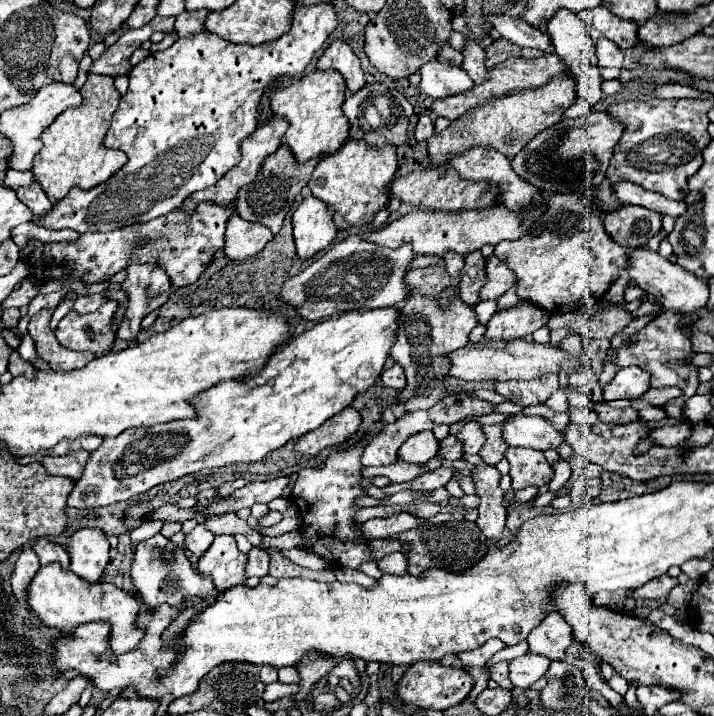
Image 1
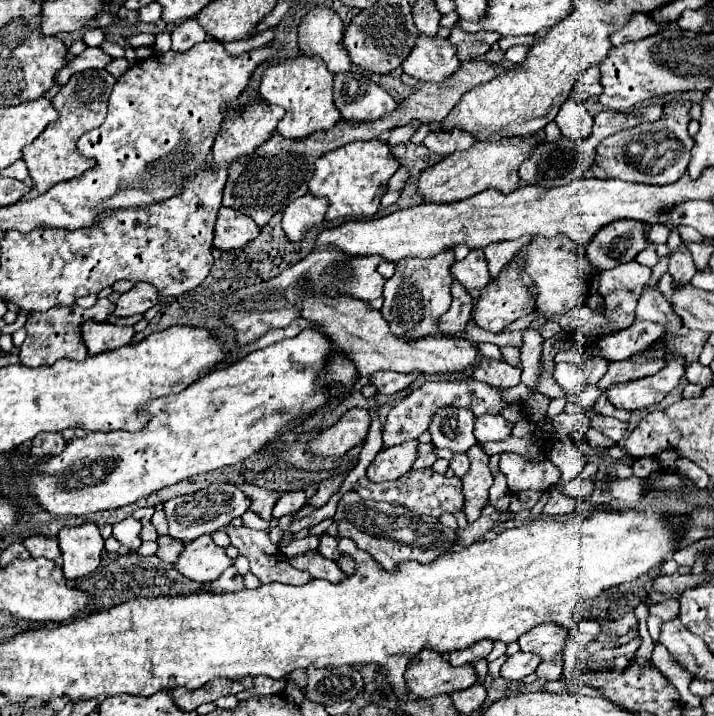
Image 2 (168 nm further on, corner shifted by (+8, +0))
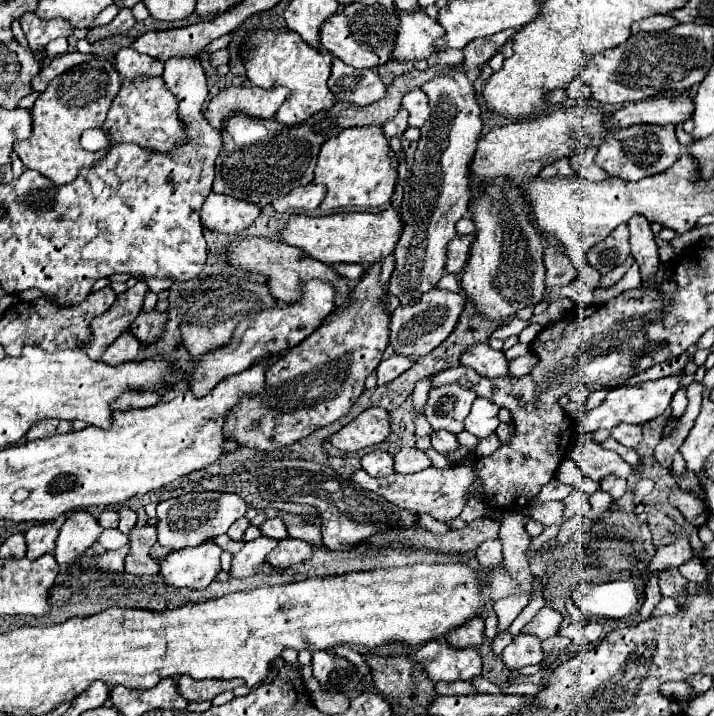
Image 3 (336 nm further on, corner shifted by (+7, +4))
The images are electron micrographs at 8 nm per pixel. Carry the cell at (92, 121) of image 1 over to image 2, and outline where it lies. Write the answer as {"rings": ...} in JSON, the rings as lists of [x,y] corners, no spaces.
{"rings":[[[85,70],[71,76],[67,86],[53,98],[53,106],[59,110],[59,120],[51,122],[27,148],[23,148],[23,160],[29,168],[33,188],[41,194],[63,180],[81,176],[83,172],[95,168],[95,160],[87,160],[77,152],[77,140],[97,128],[107,114],[107,100],[111,96],[115,78],[107,70]]]}

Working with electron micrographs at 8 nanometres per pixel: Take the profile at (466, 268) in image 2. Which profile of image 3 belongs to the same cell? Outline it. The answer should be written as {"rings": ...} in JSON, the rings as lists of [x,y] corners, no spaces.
{"rings":[[[466,234],[466,236],[454,236],[448,242],[448,252],[446,252],[446,266],[444,270],[450,274],[462,272],[466,260],[468,260],[468,252],[470,252],[470,244],[474,240],[474,234]]]}

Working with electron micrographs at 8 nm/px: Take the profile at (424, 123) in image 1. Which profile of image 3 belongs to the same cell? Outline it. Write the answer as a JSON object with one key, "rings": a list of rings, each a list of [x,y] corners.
{"rings":[[[400,108],[400,112],[398,112],[392,120],[388,120],[388,122],[382,126],[386,138],[402,136],[402,132],[404,132],[406,128],[408,128],[408,112],[404,112],[402,108]]]}

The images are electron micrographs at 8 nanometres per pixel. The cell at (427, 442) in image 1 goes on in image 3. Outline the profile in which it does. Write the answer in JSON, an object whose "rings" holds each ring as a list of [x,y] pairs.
{"rings":[[[372,450],[362,456],[362,470],[370,476],[388,476],[394,472],[394,460],[384,450]]]}

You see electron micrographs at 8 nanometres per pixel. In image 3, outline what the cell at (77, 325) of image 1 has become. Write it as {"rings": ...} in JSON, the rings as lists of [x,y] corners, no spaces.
{"rings":[[[124,332],[122,336],[118,336],[104,352],[102,360],[106,364],[124,364],[128,360],[134,360],[138,356],[138,350],[140,350],[140,342],[130,334],[130,332]]]}

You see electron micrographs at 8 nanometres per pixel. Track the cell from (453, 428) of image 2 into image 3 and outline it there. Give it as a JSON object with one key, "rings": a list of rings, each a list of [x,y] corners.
{"rings":[[[460,384],[432,386],[426,402],[426,420],[432,428],[444,428],[452,434],[464,430],[464,418],[476,398],[474,390],[462,388]]]}

